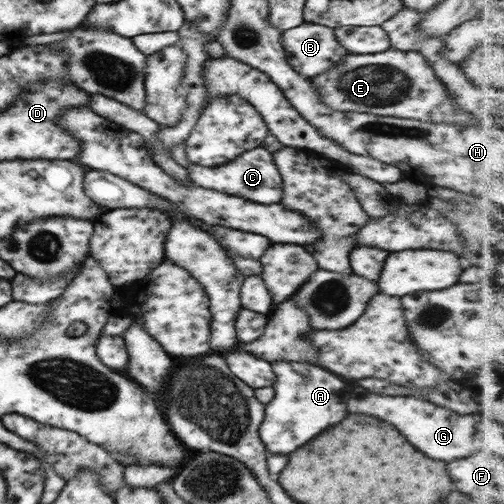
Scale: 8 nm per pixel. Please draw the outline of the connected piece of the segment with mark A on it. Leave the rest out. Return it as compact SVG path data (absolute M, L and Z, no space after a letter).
M274 361L271 366L275 393L273 399L265 404L265 417L259 426L259 437L268 452L290 454L346 416L346 400L350 392L340 377L310 363Z

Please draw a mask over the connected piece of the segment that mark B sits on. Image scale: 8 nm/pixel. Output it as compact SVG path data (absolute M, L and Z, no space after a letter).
M309 22L284 30L281 43L290 66L308 79L327 72L349 54L336 42L329 26Z

